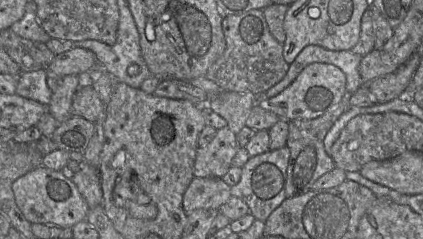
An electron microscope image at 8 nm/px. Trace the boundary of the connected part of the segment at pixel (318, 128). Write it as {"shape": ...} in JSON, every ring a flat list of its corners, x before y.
{"shape":[[345,92,335,109,317,118,311,120,287,120,288,137,286,147,289,148,290,157,285,185,286,198,311,191,311,187,317,179,336,168,332,157,325,151,324,138,339,116,350,107,350,97,350,94]]}

